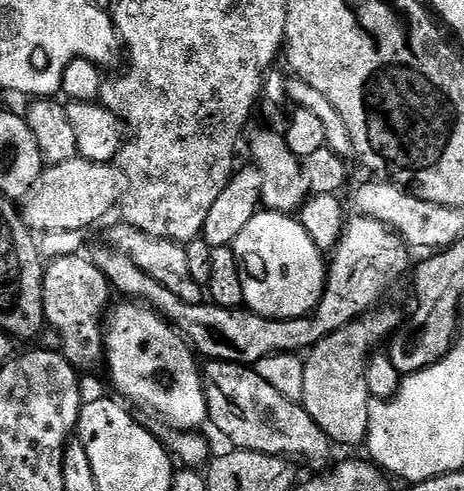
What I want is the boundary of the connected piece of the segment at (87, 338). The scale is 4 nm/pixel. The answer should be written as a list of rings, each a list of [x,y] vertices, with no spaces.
[[[82,254],[55,258],[46,266],[42,289],[46,321],[49,329],[58,335],[60,352],[79,372],[103,365],[106,356],[104,319],[111,305],[110,294],[111,284],[97,261],[90,259],[89,262]]]

